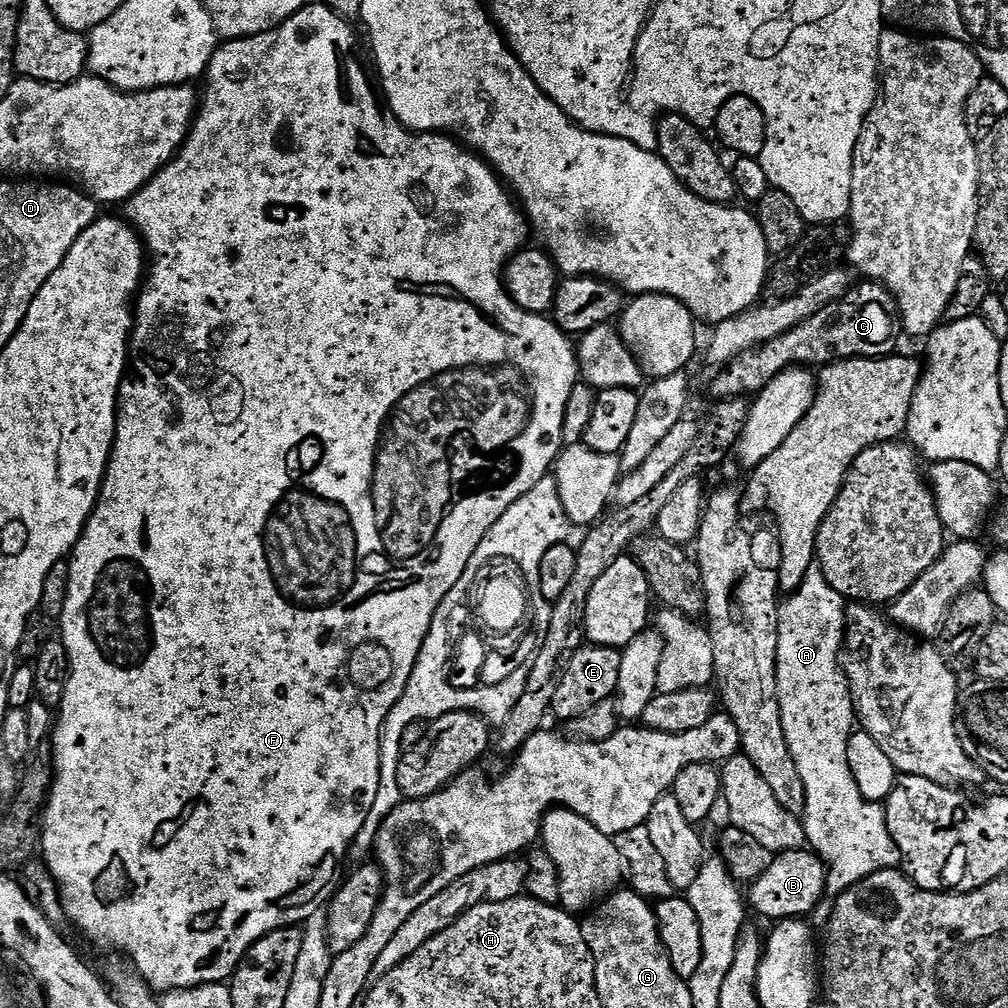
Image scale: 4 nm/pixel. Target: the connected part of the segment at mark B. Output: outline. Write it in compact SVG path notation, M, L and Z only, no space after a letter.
M797 850L794 852L779 853L773 859L770 870L762 874L746 892L746 900L760 916L765 916L771 922L781 920L795 920L807 917L807 912L812 912L820 904L820 899L825 899L828 887L828 870L824 861L811 850Z

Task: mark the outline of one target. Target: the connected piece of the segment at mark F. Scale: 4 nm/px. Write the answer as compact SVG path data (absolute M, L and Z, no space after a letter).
M308 2L268 32L221 43L208 57L208 89L199 97L198 111L192 127L188 129L184 145L153 176L152 181L145 188L139 188L122 208L125 212L123 215L144 241L150 257L146 279L134 300L134 323L130 329L130 360L131 363L132 360L136 363L144 380L136 380L133 384L121 383L112 455L108 457L108 464L104 469L104 480L100 485L96 504L92 507L66 564L68 588L64 592L64 605L58 617L58 636L66 646L68 681L58 709L60 717L55 717L50 733L54 779L38 829L38 852L39 855L44 855L42 863L60 889L63 919L68 919L90 943L97 944L100 948L117 948L118 951L125 952L129 956L127 959L131 967L143 976L148 987L157 994L174 992L177 988L196 988L199 984L227 981L248 950L254 946L254 942L258 942L275 928L303 925L315 912L321 911L336 893L342 880L340 871L344 868L344 855L349 855L356 836L371 812L374 805L371 796L378 794L382 763L380 734L384 731L384 723L390 710L406 690L406 682L414 670L434 614L441 611L450 590L454 590L458 578L462 578L474 550L478 550L498 518L502 518L502 514L506 514L506 510L510 510L514 502L518 502L518 498L534 490L534 486L538 486L538 482L549 475L565 441L566 402L570 398L570 390L578 382L576 348L573 341L572 344L568 341L571 340L569 333L563 332L547 315L535 316L523 312L504 290L504 265L525 247L524 239L530 236L529 225L517 201L495 171L475 151L461 147L451 135L417 134L390 122L378 99L373 81L372 84L368 81L363 66L352 57L352 27L349 21L342 20L337 12L331 12L324 3Z

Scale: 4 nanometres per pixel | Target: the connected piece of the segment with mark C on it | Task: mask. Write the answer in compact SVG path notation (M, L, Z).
M857 283L841 300L818 310L818 314L806 322L723 365L712 380L712 392L717 401L748 398L760 393L774 377L788 368L812 364L823 366L853 358L875 358L887 349L884 347L891 342L896 328L898 332L896 299L888 289L883 284Z

